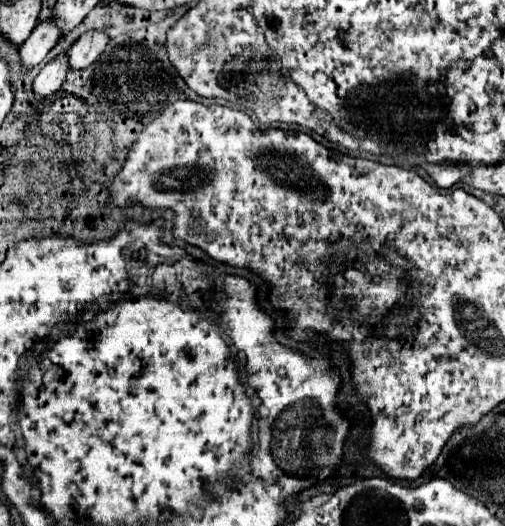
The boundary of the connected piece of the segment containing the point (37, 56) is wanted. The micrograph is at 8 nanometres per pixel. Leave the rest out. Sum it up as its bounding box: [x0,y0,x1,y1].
[20,17,62,69]

